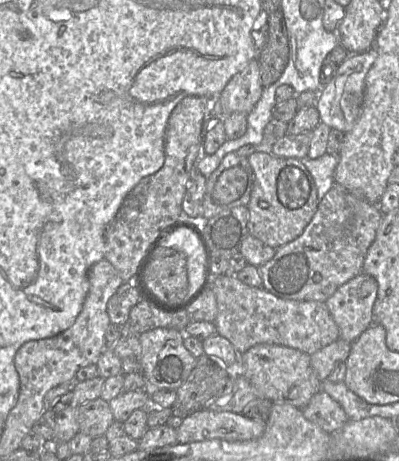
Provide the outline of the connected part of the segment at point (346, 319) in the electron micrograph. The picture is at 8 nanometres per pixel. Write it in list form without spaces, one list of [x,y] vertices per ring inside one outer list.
[[[362,271],[329,297],[325,304],[339,328],[340,339],[353,343],[374,322],[373,307],[376,301],[378,284],[375,278]]]

